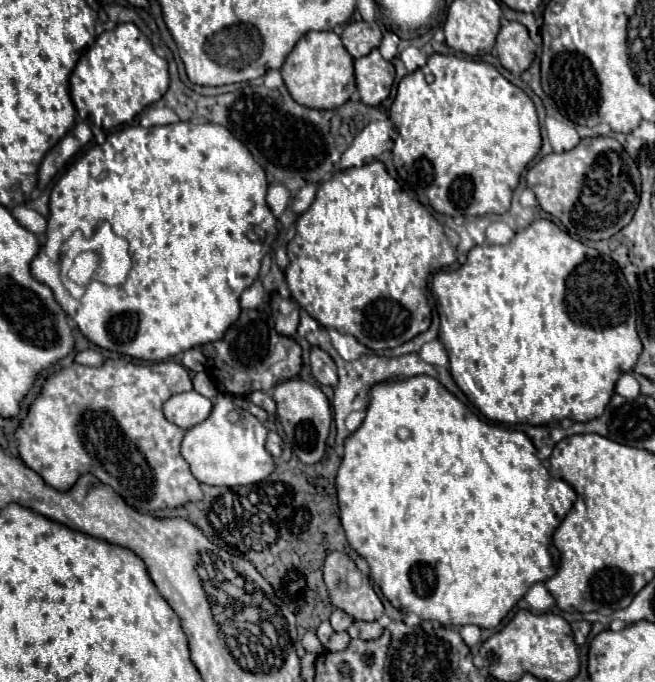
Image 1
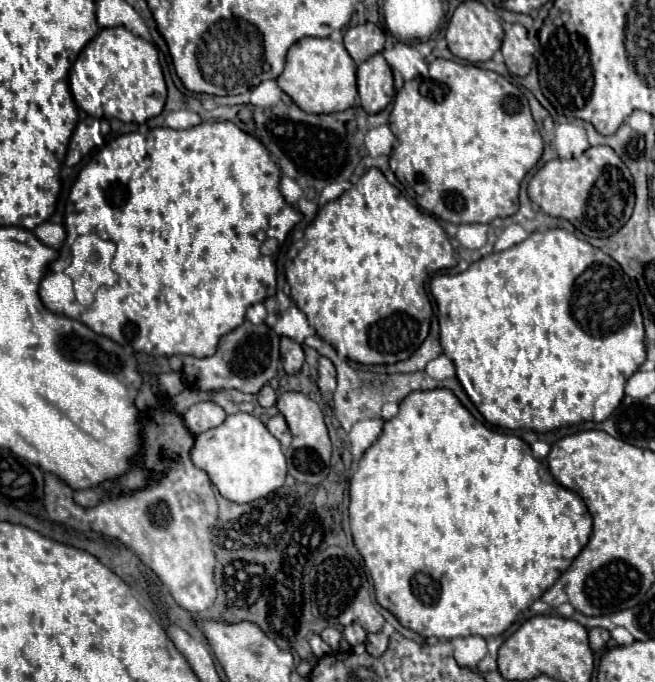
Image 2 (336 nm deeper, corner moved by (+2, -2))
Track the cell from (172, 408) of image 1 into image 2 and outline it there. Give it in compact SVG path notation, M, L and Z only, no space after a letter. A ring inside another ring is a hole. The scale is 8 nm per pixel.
M206 400L206 402L194 404L182 418L184 418L188 430L190 430L194 436L198 436L198 434L202 434L202 432L206 432L206 430L210 430L210 428L220 426L220 424L226 420L226 412L224 412L224 408L218 406L216 402Z

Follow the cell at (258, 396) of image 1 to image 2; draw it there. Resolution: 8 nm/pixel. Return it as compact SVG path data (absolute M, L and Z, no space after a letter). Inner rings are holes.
M264 384L262 390L258 392L258 404L264 406L264 408L270 408L270 406L276 404L276 392L270 384Z

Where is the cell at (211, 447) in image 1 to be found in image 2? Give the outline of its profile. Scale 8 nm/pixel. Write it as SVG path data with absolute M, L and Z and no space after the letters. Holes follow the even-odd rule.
M230 414L218 428L196 436L190 458L196 468L210 476L218 492L236 504L248 504L264 498L286 482L286 458L280 442L268 432L260 418L252 414Z

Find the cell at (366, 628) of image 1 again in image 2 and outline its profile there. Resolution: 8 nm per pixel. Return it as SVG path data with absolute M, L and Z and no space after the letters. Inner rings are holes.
M382 632L378 634L368 634L368 640L366 640L366 652L374 658L382 656L388 648L388 636L384 636Z

